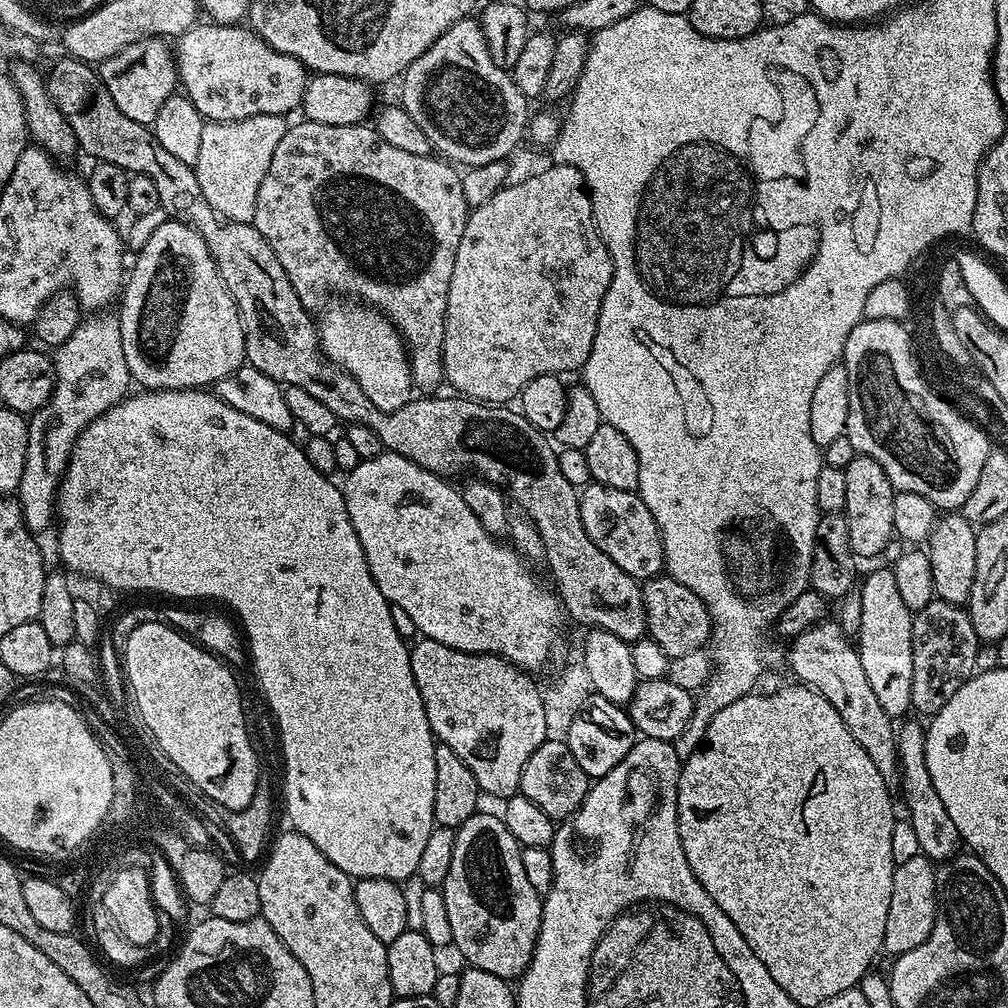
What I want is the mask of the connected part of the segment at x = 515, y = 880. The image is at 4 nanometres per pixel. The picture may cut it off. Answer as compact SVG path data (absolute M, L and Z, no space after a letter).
M477 811L475 816L456 829L454 858L450 858L450 870L442 885L444 916L448 919L448 932L452 935L457 950L468 959L467 963L471 967L486 970L486 974L494 974L512 982L523 976L532 960L544 905L541 893L536 892L526 878L526 869L522 866L520 857L522 849L514 834L506 830L499 815L491 816L484 811Z

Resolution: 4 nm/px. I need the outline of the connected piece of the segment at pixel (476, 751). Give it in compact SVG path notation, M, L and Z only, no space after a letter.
M427 638L417 639L416 642L410 648L414 682L418 686L418 694L422 694L422 706L426 706L432 735L439 743L450 746L450 750L454 750L454 754L470 766L470 774L474 774L474 782L478 782L485 797L517 795L523 767L538 746L547 740L542 692L540 688L536 689L532 681L535 679L523 668L516 668L500 656L454 650Z

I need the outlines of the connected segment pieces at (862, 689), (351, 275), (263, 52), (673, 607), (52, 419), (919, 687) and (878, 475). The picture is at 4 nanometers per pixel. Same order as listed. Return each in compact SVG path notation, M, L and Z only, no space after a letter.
M829 618L812 624L802 634L791 637L792 649L788 652L788 664L797 676L801 685L813 688L834 710L838 710L838 718L846 722L846 730L854 734L854 742L870 754L878 774L892 782L900 776L900 759L896 749L897 725L886 710L878 703L874 689L866 678L866 670L862 667L860 649L852 644L849 637L842 630L842 626L835 619Z
M301 119L300 124L293 123L288 132L278 142L274 150L274 158L270 158L270 170L266 170L266 178L262 178L262 186L258 186L258 202L254 206L252 223L256 225L258 234L270 242L270 250L278 262L282 262L282 270L286 270L286 278L290 278L290 286L298 294L302 306L309 310L323 309L329 303L327 292L337 292L337 297L351 298L367 307L383 312L392 324L400 331L400 337L408 350L408 358L412 366L412 382L420 390L436 390L444 379L444 335L446 334L446 302L450 294L450 278L454 274L454 258L458 254L458 242L462 242L462 230L468 221L470 211L466 202L466 194L462 194L462 176L447 159L437 155L423 156L410 154L406 150L398 150L398 146L390 146L376 133L375 127L367 123L350 126L326 126L322 122Z
M198 22L186 30L174 44L178 84L188 101L210 120L241 120L258 114L274 114L287 117L301 107L304 91L310 79L309 69L298 58L282 54L268 45L263 38L248 26Z
M659 574L643 581L644 613L648 623L646 632L651 640L658 642L668 657L690 654L690 650L704 648L712 635L712 619L704 604L682 582L667 574Z
M92 314L89 318L81 319L80 325L74 330L74 334L70 335L70 338L66 339L66 342L62 343L59 347L55 349L54 352L54 363L56 366L56 388L52 391L51 398L46 402L46 406L42 406L39 410L31 413L27 417L28 422L28 445L26 446L26 467L22 469L22 482L16 487L14 493L15 499L18 501L21 510L24 512L24 519L30 522L30 527L33 533L41 534L48 527L53 527L54 517L57 515L56 511L56 495L60 492L60 483L64 477L64 471L66 466L70 462L70 454L74 450L77 438L82 434L82 430L86 430L86 426L90 426L90 422L94 422L94 418L98 418L106 410L110 410L119 400L124 399L125 396L129 395L130 388L128 384L133 383L132 375L128 372L128 367L126 366L126 354L122 354L122 334L120 333L120 322L115 315L104 316L108 314Z
M934 598L922 611L913 615L911 648L914 654L911 679L913 711L931 718L957 693L975 673L975 658L980 641L974 633L967 609Z
M857 454L844 469L846 474L846 506L844 513L850 533L850 546L855 555L864 560L878 555L893 537L893 487L882 466L869 456Z

